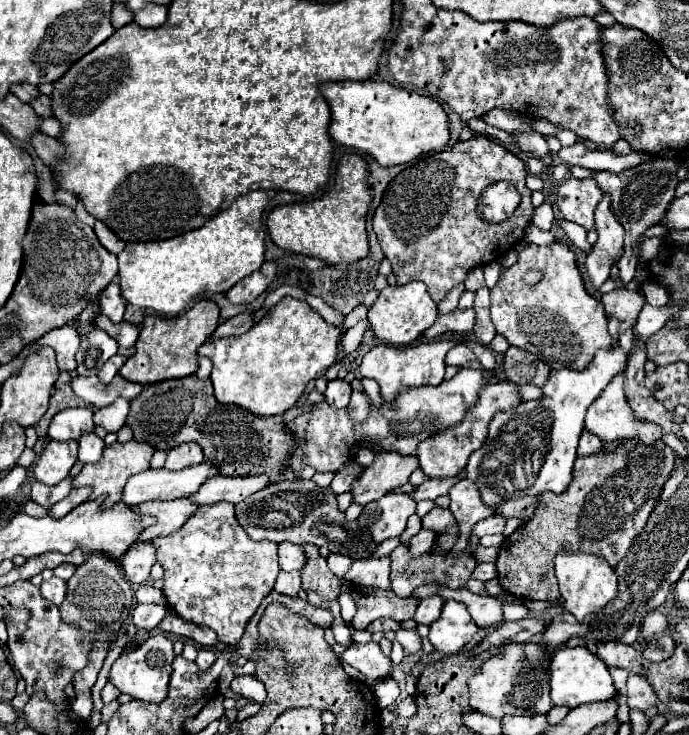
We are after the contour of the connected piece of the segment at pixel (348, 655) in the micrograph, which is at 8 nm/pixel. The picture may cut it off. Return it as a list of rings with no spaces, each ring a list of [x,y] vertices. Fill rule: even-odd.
[[[353,642],[343,654],[339,654],[337,660],[339,666],[351,664],[353,668],[357,668],[365,676],[367,686],[375,686],[375,682],[385,678],[391,668],[391,660],[381,652],[377,642],[369,642],[369,644]]]

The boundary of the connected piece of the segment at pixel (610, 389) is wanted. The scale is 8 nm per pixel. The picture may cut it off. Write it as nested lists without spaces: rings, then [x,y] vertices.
[[[625,370],[619,372],[619,376],[615,376],[615,380],[611,380],[611,384],[601,392],[601,396],[591,404],[591,408],[587,410],[585,416],[585,430],[595,434],[597,438],[605,440],[625,440],[625,438],[635,438],[643,444],[655,444],[657,440],[661,440],[663,430],[657,424],[651,422],[643,422],[637,420],[635,412],[631,412],[631,406],[627,404],[627,396],[625,396]]]

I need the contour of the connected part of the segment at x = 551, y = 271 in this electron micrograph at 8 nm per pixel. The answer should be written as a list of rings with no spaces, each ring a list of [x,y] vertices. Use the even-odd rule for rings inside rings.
[[[557,240],[549,246],[529,244],[519,252],[517,264],[511,266],[491,290],[491,318],[497,332],[503,334],[509,344],[537,354],[539,360],[555,370],[583,370],[591,364],[597,350],[611,348],[603,304],[587,294],[577,270],[575,252]],[[529,270],[543,272],[541,288],[529,288],[525,284],[523,278]]]

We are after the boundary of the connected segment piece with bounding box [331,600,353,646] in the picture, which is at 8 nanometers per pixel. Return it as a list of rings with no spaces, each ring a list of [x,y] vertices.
[[[332,601],[332,614],[333,614],[333,624],[331,624],[331,630],[333,630],[333,634],[335,634],[335,640],[337,640],[337,644],[347,644],[347,642],[351,642],[351,628],[343,622],[343,618],[341,618],[340,614],[340,605],[338,601]]]

